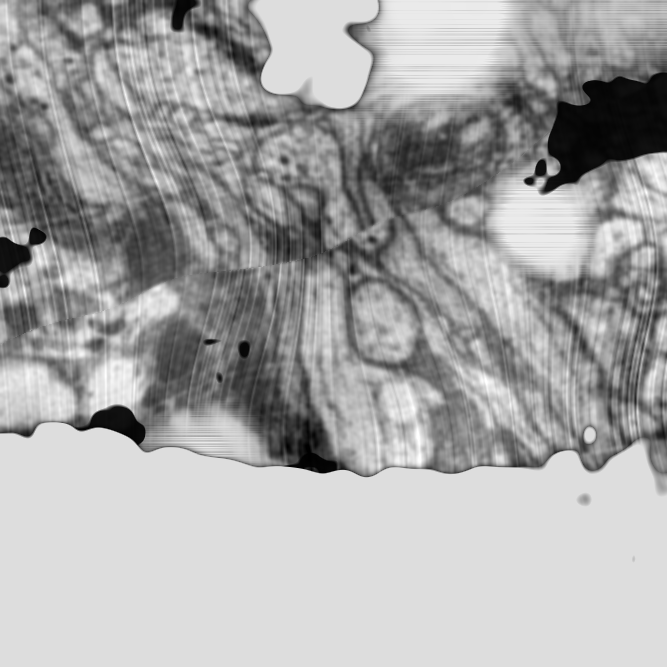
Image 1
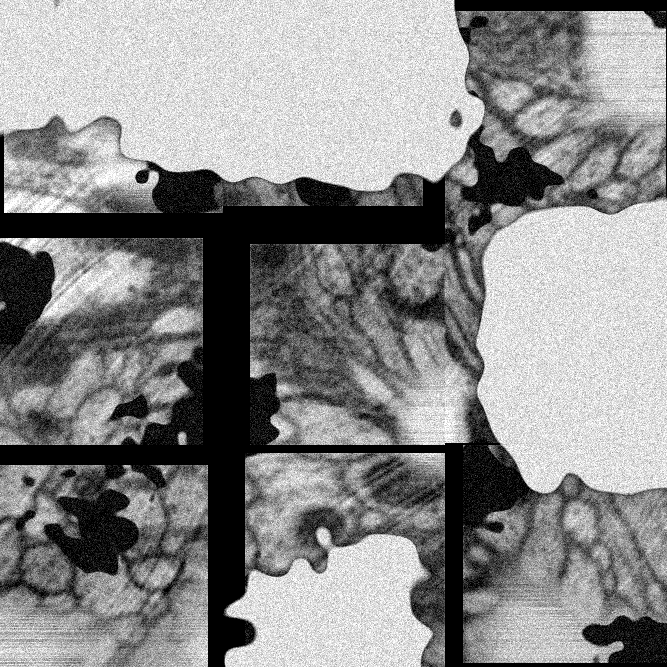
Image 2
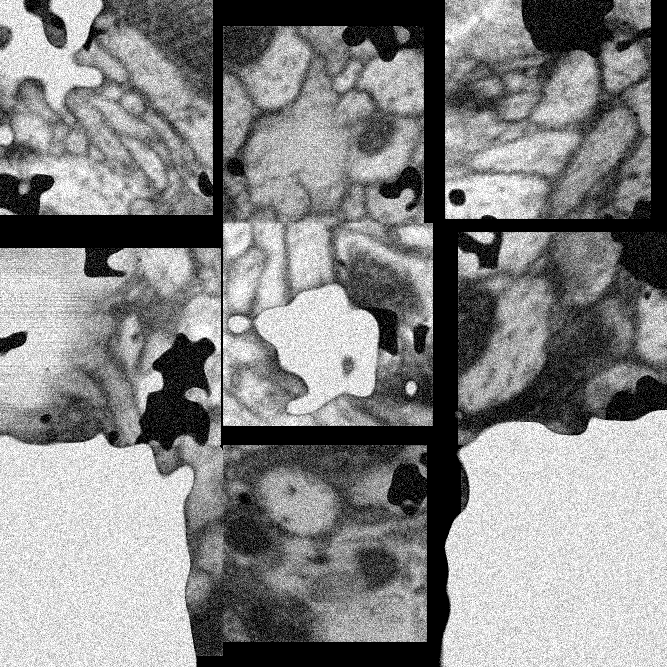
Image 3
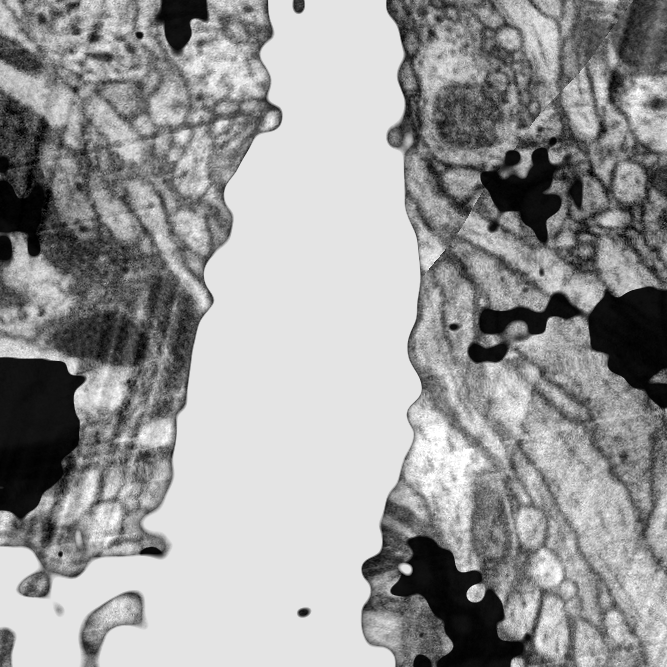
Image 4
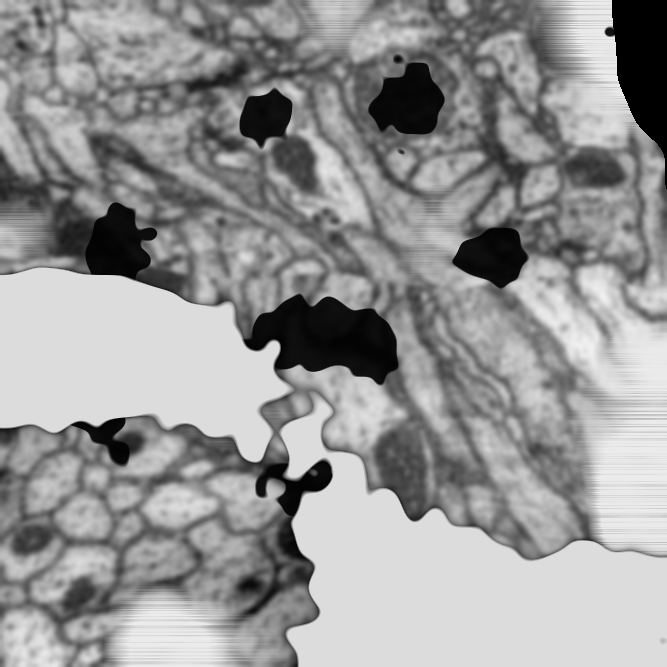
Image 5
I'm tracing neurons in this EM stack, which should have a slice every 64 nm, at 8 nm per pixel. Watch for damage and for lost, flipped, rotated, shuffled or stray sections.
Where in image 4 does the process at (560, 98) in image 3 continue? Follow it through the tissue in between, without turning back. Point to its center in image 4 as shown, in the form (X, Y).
(630, 187)

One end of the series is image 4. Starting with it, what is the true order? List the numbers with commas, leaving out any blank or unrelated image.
4, 2, 5, 1, 3

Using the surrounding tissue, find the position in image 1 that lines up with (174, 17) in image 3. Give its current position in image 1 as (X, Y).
(41, 197)

